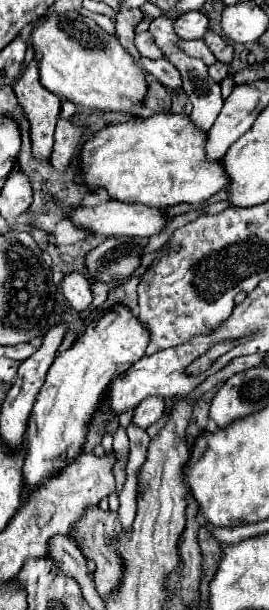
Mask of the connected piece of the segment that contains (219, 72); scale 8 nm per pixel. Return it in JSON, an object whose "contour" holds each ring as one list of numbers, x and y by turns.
{"contour":[[216,61,214,65,208,67,208,75,210,75,216,83,220,83,220,81,226,77,226,71,228,71,228,65,226,65,226,63,220,63,220,61]]}

